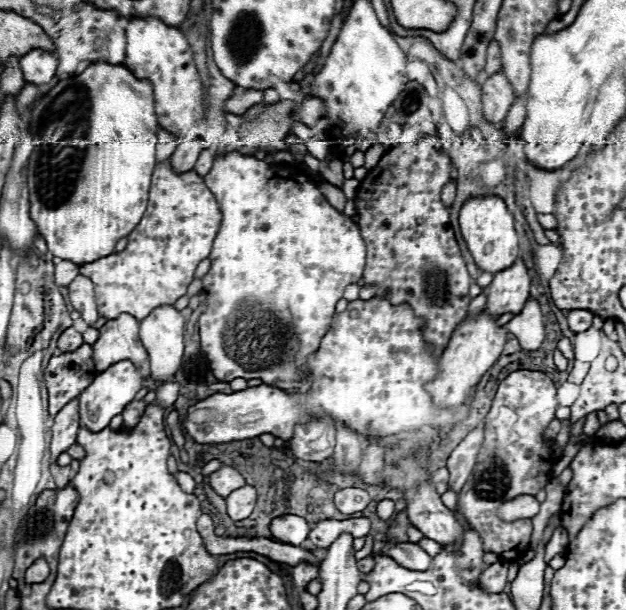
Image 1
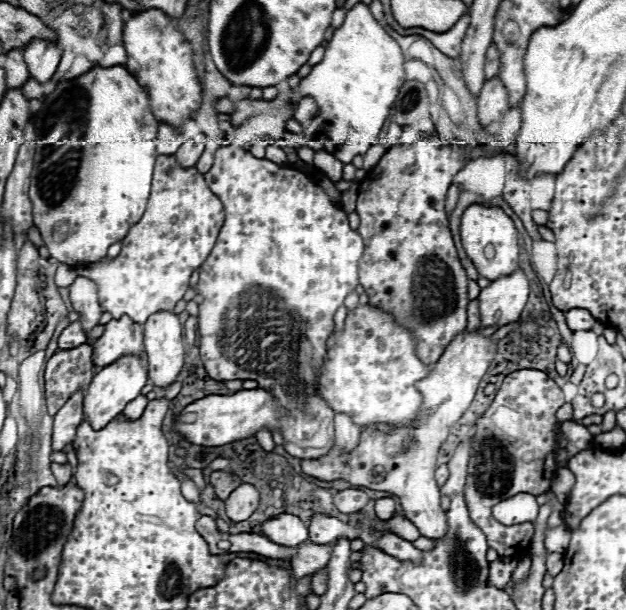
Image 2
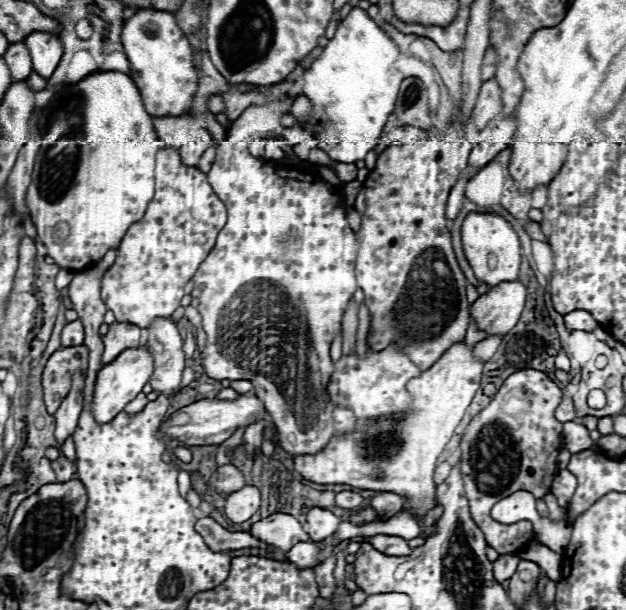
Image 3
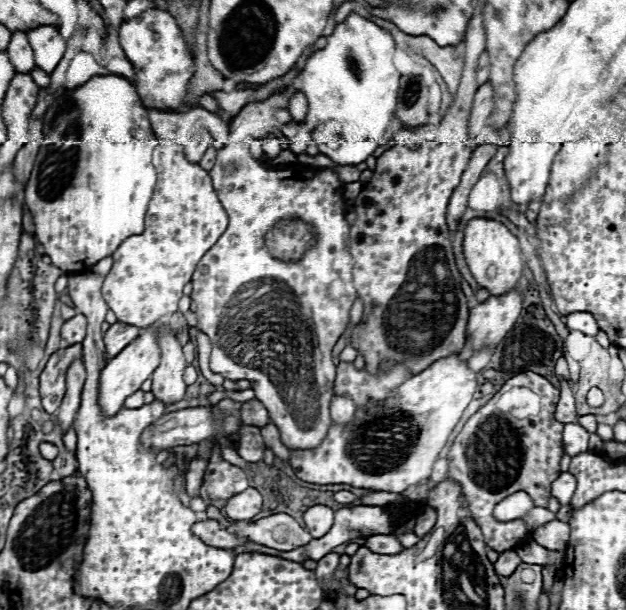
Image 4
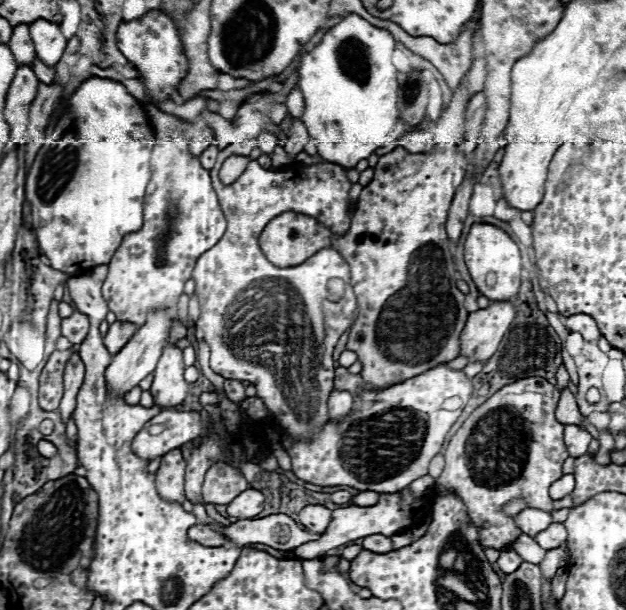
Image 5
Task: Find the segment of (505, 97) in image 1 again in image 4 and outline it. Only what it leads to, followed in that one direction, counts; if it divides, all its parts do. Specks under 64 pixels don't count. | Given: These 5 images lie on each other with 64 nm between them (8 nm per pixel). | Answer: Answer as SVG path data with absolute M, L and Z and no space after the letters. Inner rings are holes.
M486 82L484 86L478 88L476 96L474 96L474 104L472 104L472 110L470 110L470 120L468 120L468 136L470 136L470 146L474 148L476 146L476 138L480 134L480 130L486 126L486 120L488 116L492 114L492 86Z

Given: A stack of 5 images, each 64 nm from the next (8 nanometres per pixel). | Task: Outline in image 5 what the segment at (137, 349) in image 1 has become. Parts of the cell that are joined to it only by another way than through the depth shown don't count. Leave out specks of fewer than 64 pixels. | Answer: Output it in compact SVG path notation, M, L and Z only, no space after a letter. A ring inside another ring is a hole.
M120 320L110 324L108 334L104 336L104 346L108 348L108 352L116 354L130 340L130 336L136 332L136 328L138 326L134 326L132 322L120 322Z

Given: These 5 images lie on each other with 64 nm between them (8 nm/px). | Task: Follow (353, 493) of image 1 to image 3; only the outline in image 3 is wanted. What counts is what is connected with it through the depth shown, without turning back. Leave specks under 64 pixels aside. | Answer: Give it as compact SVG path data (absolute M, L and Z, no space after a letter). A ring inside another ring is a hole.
M350 490L336 494L336 506L344 508L344 510L358 510L358 508L362 508L362 502L364 502L364 498Z

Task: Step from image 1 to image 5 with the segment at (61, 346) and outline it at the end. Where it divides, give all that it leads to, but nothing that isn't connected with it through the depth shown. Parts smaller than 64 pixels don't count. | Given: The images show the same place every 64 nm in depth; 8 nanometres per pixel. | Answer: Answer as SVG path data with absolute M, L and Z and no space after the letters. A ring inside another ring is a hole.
M78 310L62 320L62 336L66 336L72 344L82 344L88 330L90 330L90 320L86 314Z

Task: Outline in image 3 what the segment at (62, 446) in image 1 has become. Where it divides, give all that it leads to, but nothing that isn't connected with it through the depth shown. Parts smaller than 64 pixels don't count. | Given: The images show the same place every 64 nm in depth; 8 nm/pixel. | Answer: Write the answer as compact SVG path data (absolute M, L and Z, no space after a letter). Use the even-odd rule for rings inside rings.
M76 370L72 376L72 388L54 414L58 444L62 444L76 430L76 424L78 424L78 418L82 412L82 388L84 388L84 374L80 370Z

